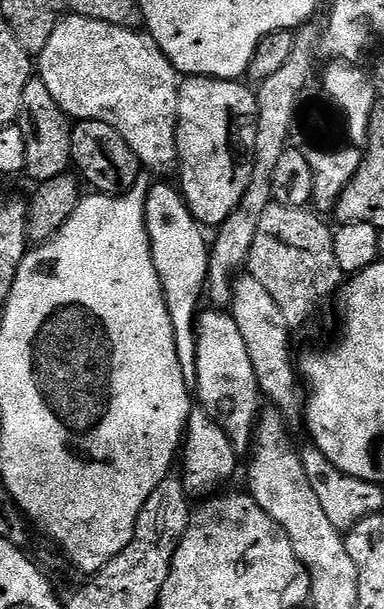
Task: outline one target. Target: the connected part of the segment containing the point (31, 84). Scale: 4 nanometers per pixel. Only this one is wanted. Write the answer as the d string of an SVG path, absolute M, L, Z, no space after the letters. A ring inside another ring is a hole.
M33 75L22 91L18 123L26 135L26 177L29 177L32 183L39 183L67 174L72 165L70 135L73 122L62 111L62 107L54 103L50 90L38 75Z

